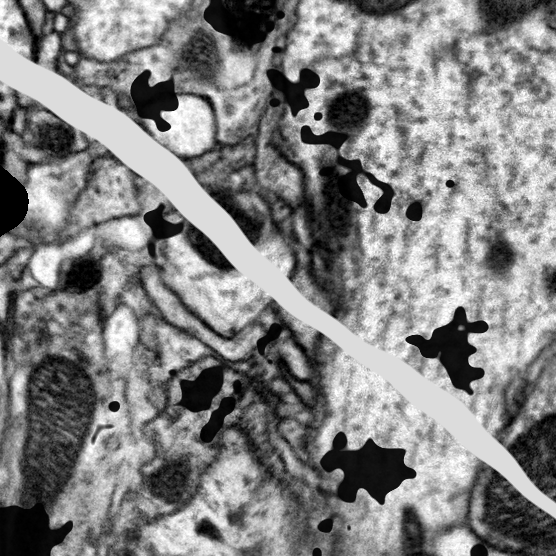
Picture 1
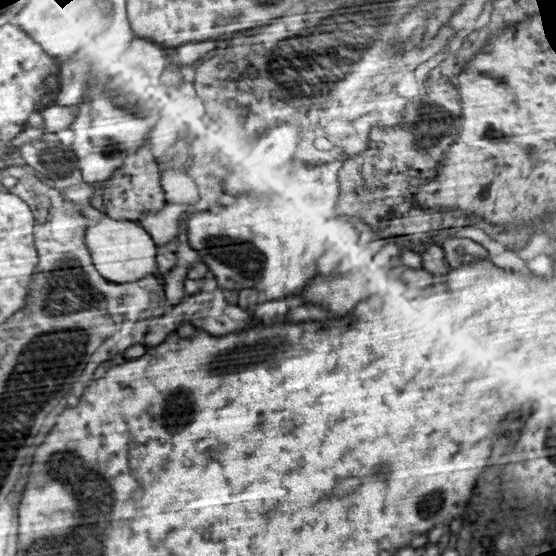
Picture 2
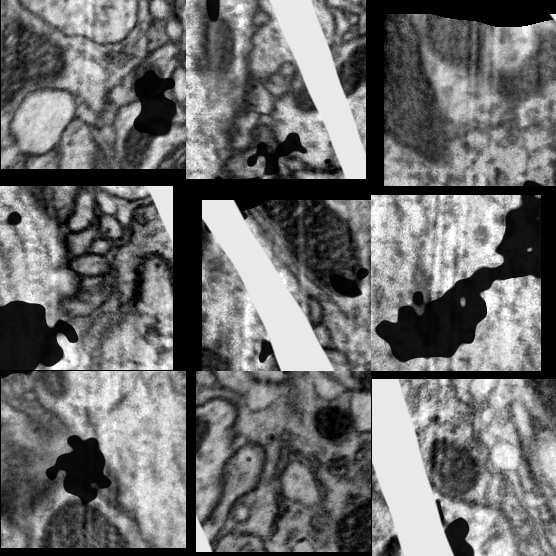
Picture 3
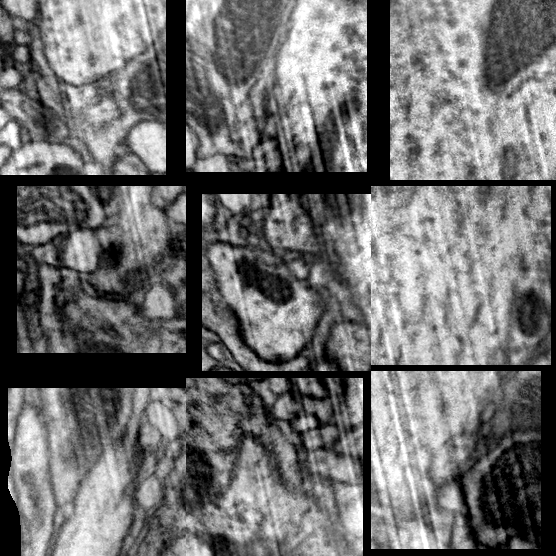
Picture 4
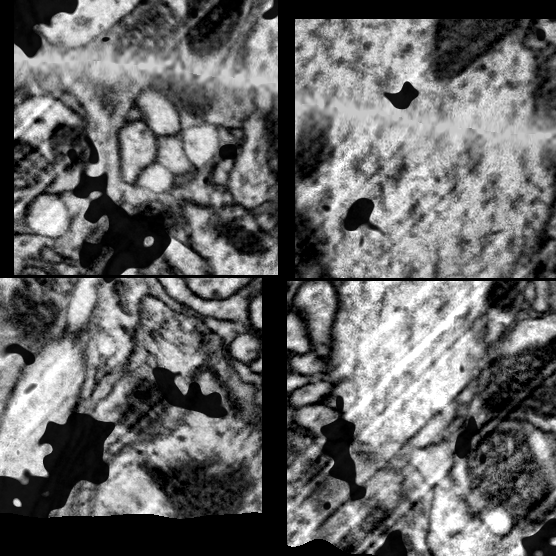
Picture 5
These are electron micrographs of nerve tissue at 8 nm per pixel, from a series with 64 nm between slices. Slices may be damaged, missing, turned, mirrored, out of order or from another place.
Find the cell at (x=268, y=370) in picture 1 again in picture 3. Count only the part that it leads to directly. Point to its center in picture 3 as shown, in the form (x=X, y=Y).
(x=109, y=226)

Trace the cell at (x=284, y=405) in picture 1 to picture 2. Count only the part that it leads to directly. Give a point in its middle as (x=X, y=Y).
(x=434, y=262)

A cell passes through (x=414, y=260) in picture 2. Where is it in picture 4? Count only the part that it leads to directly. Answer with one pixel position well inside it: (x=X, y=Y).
(x=304, y=423)

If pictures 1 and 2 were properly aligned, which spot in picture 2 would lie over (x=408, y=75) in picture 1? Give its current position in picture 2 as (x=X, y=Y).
(x=176, y=478)

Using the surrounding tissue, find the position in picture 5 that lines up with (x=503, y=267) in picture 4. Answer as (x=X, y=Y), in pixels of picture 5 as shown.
(x=490, y=258)

